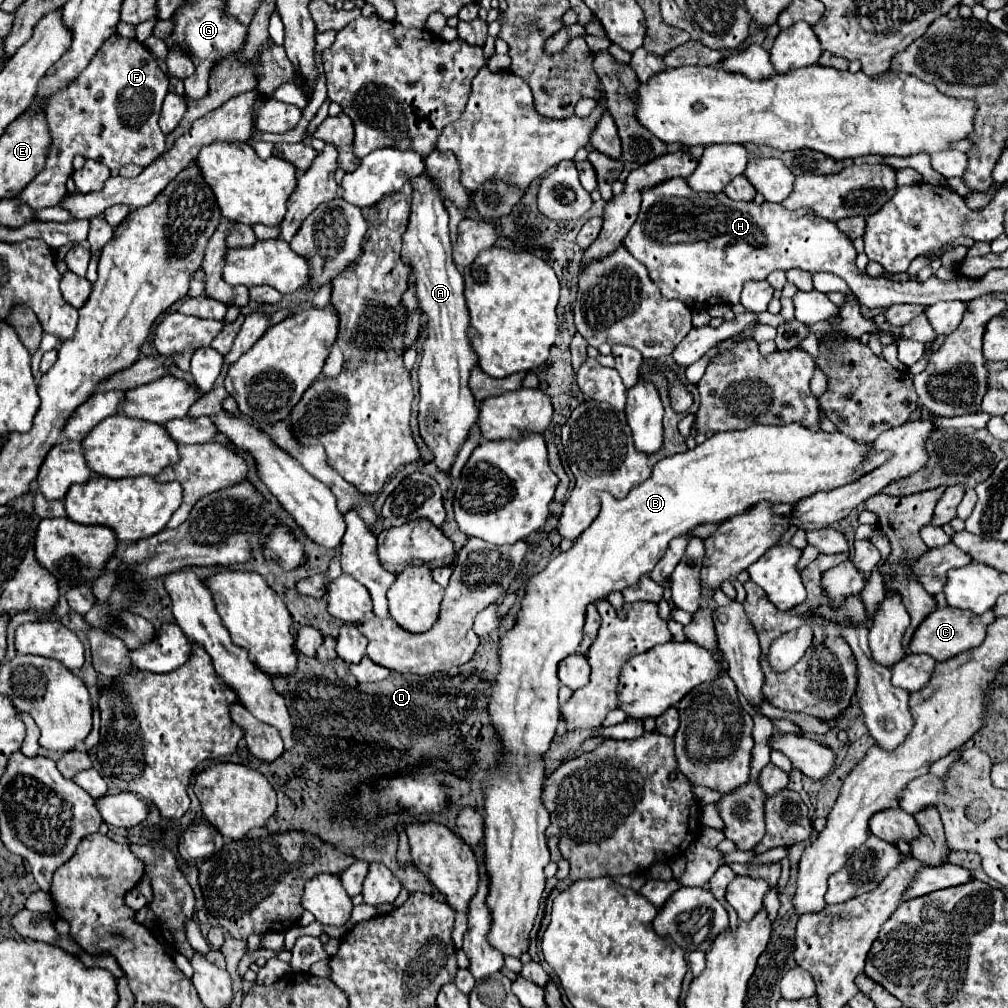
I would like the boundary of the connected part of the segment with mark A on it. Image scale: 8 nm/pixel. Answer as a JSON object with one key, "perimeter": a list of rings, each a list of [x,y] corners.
{"perimeter":[[[419,176],[413,182],[413,202],[411,202],[411,220],[409,228],[403,236],[403,262],[409,262],[413,272],[415,272],[415,284],[417,284],[417,298],[419,298],[419,308],[423,314],[427,314],[427,340],[423,342],[423,358],[419,364],[419,390],[421,390],[421,400],[419,400],[419,432],[427,446],[431,448],[435,456],[437,468],[443,472],[449,472],[457,452],[465,444],[471,426],[477,422],[479,410],[475,406],[475,398],[469,388],[469,374],[471,368],[477,364],[477,354],[469,342],[469,316],[467,316],[467,306],[463,300],[463,276],[455,268],[453,256],[451,256],[451,242],[449,242],[449,214],[443,206],[443,200],[435,188],[435,184],[427,176]]]}

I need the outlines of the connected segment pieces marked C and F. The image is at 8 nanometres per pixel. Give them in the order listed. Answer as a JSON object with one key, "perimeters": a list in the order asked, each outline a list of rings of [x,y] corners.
{"perimeters":[[[[947,606],[941,610],[931,612],[931,616],[927,616],[927,620],[923,620],[923,624],[917,628],[913,640],[911,640],[911,648],[909,652],[913,654],[929,654],[931,658],[935,658],[937,662],[945,662],[965,650],[971,650],[975,646],[979,646],[985,638],[985,630],[987,626],[995,620],[995,612],[987,610],[985,614],[977,616],[971,610],[961,610]]],[[[119,34],[109,36],[87,68],[63,90],[49,96],[45,112],[53,136],[51,152],[45,168],[23,188],[19,198],[33,210],[59,204],[77,154],[97,160],[111,170],[119,170],[129,162],[139,166],[151,164],[165,150],[165,134],[157,122],[167,92],[169,78],[139,40]]]]}

